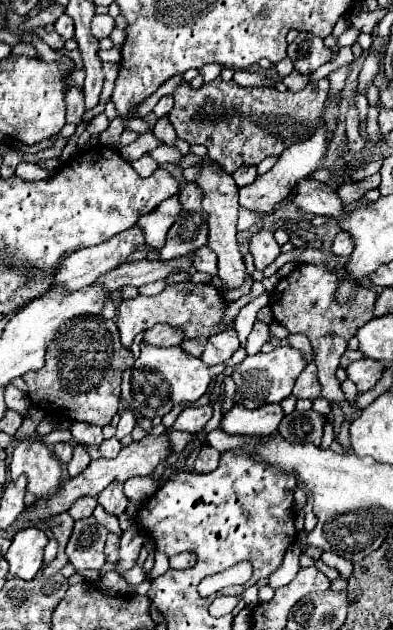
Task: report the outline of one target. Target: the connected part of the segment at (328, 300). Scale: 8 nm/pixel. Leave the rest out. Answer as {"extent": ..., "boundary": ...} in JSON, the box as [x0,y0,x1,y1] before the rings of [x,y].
{"extent":[270,265,376,423],"boundary":[[[298,265],[288,277],[282,277],[276,289],[270,293],[270,311],[278,323],[282,323],[290,333],[302,333],[310,339],[314,349],[314,361],[318,367],[318,381],[322,387],[322,397],[330,403],[338,405],[344,413],[344,421],[350,423],[360,415],[358,407],[346,401],[344,393],[340,391],[340,381],[336,379],[336,369],[342,353],[348,347],[348,339],[356,335],[356,331],[372,319],[376,293],[368,287],[356,287],[356,293],[346,301],[340,303],[336,299],[336,291],[340,287],[342,277],[346,275],[344,269],[330,271],[326,265]]]}

